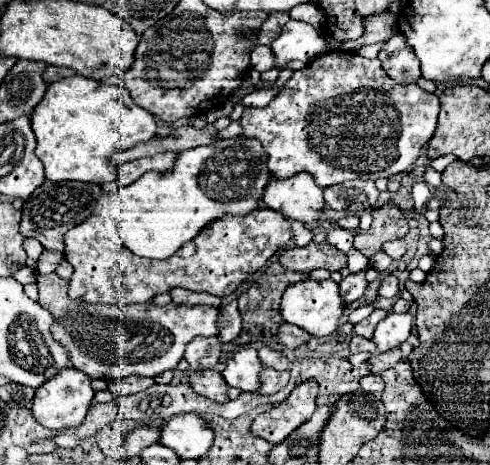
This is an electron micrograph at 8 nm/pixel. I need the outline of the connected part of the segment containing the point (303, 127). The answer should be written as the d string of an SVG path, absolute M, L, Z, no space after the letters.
M327 52L319 58L315 58L313 62L309 62L305 68L301 70L295 70L293 76L285 82L283 90L279 96L275 96L269 106L261 108L261 110L243 110L243 116L241 116L241 126L243 126L243 136L245 138L257 138L261 140L263 144L263 150L267 152L267 166L271 170L271 174L275 178L291 178L293 174L299 174L299 172L309 172L315 182L321 186L321 188L327 188L327 186L333 186L333 184L341 184L345 180L353 180L353 178L365 178L365 180L379 180L379 178L391 178L395 174L401 174L401 172L407 172L411 168L411 164L421 156L421 150L425 148L425 144L433 138L433 132L435 132L435 126L437 126L437 114L439 114L439 98L437 94L429 94L425 90L421 90L417 84L397 84L393 82L385 70L381 68L379 60L369 60L369 58L363 58L359 54L353 54L353 52Z

